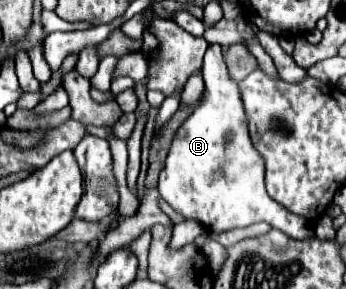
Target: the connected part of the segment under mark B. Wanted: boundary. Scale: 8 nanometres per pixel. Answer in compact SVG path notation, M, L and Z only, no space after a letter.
M209 45L203 63L205 93L193 113L177 129L165 167L159 175L159 195L183 217L199 221L209 233L223 233L253 223L269 223L291 239L315 235L313 223L289 213L265 189L265 161L253 149L247 115L241 105L237 81L231 79L221 45Z

